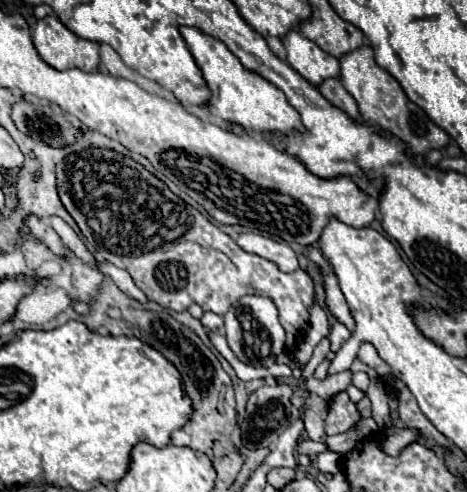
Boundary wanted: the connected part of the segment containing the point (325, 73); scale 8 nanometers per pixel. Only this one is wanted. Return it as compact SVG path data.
M290 30L282 38L282 44L286 48L288 64L314 86L318 86L320 80L326 80L328 76L340 74L340 62L326 54L316 42L302 36L298 30Z

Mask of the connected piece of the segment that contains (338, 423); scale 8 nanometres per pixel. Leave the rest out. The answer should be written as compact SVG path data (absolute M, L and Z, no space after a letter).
M338 392L332 396L328 406L328 416L324 422L324 432L328 436L348 432L354 424L360 422L360 412L356 404L348 398L346 392Z

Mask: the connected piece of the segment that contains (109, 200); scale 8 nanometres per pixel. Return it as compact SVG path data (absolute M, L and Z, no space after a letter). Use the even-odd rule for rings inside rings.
M90 146L82 152L68 154L56 166L56 186L64 208L78 224L84 238L96 248L96 252L104 260L126 270L132 276L134 284L150 300L176 312L188 310L190 304L200 304L204 312L214 312L224 316L228 308L246 294L266 296L276 304L280 312L280 322L286 330L286 352L294 352L294 348L298 348L298 344L302 342L310 320L308 310L314 298L312 276L302 268L294 272L282 272L274 262L258 254L244 252L228 234L218 230L206 216L202 216L196 208L186 204L180 196L176 196L160 178L148 172L142 164L134 162L132 158L116 150ZM186 232L208 232L208 240L212 242L204 246L196 240L186 240Z

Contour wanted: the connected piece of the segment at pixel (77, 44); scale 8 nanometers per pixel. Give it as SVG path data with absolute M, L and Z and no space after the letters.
M46 16L36 22L32 42L40 58L56 70L78 68L92 72L98 68L100 44L76 36L56 16Z

